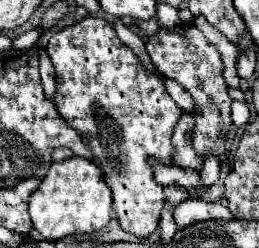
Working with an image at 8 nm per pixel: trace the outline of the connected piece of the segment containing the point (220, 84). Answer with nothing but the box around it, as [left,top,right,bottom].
[146,26,232,164]

